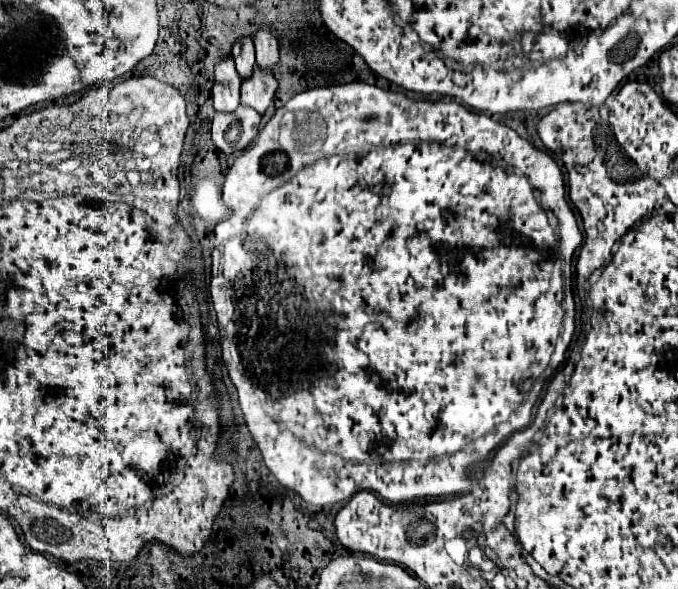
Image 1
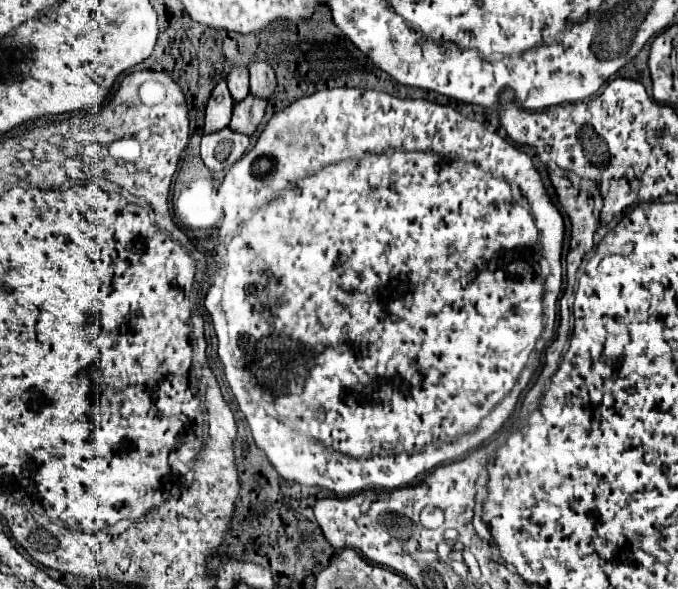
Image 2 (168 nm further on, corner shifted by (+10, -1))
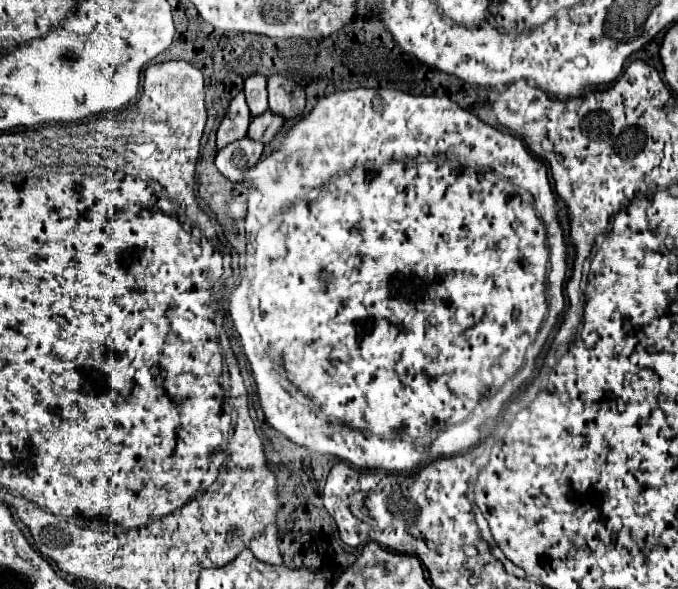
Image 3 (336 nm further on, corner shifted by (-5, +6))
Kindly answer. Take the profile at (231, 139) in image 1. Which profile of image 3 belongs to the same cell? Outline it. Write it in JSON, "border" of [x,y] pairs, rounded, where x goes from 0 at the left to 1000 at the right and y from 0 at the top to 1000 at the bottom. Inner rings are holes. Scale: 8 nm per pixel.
{"border":[[[360,233],[322,256],[319,284],[342,311],[360,311],[363,290],[381,277],[386,256],[389,256],[386,243],[372,243],[366,233]]]}

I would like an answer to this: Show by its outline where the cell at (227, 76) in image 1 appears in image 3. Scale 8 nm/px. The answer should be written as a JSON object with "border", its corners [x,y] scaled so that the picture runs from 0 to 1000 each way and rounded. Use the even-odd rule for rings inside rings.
{"border":[[[351,158],[342,168],[342,175],[336,182],[336,192],[327,202],[327,212],[319,226],[322,229],[322,253],[330,253],[342,239],[360,236],[363,222],[366,222],[366,212],[369,212],[369,188],[366,188],[360,158]]]}

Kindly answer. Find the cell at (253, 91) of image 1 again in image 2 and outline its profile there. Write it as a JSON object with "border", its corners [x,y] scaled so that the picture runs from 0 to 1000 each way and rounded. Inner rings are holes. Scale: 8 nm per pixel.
{"border":[[[367,160],[355,173],[347,173],[338,214],[350,224],[361,224],[370,231],[376,224],[376,217],[382,214],[388,194],[391,194],[391,180],[394,180],[391,166]]]}

